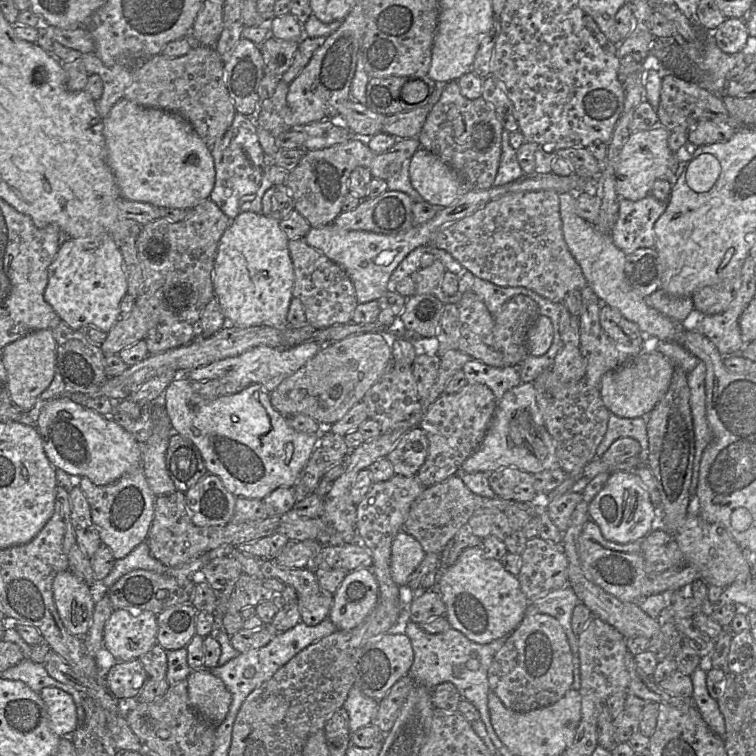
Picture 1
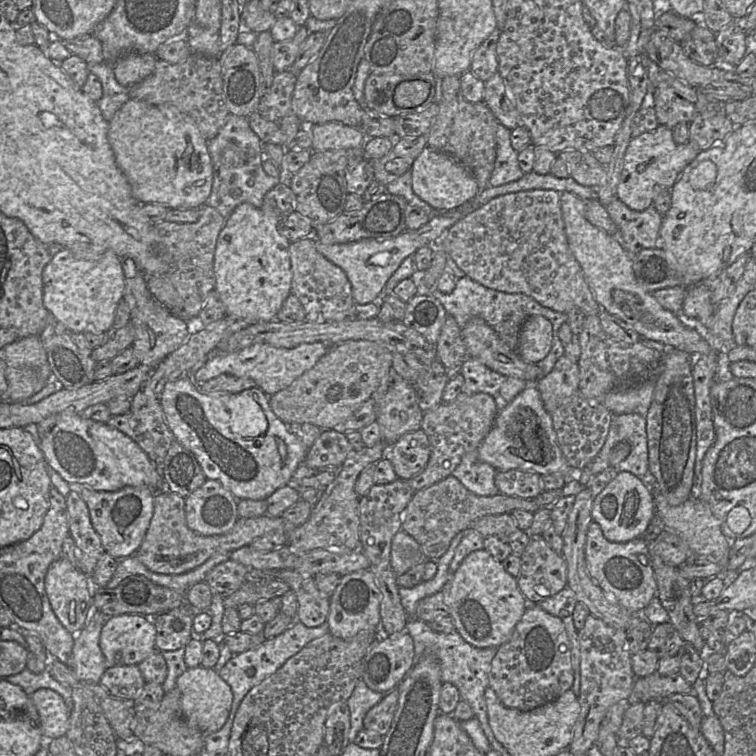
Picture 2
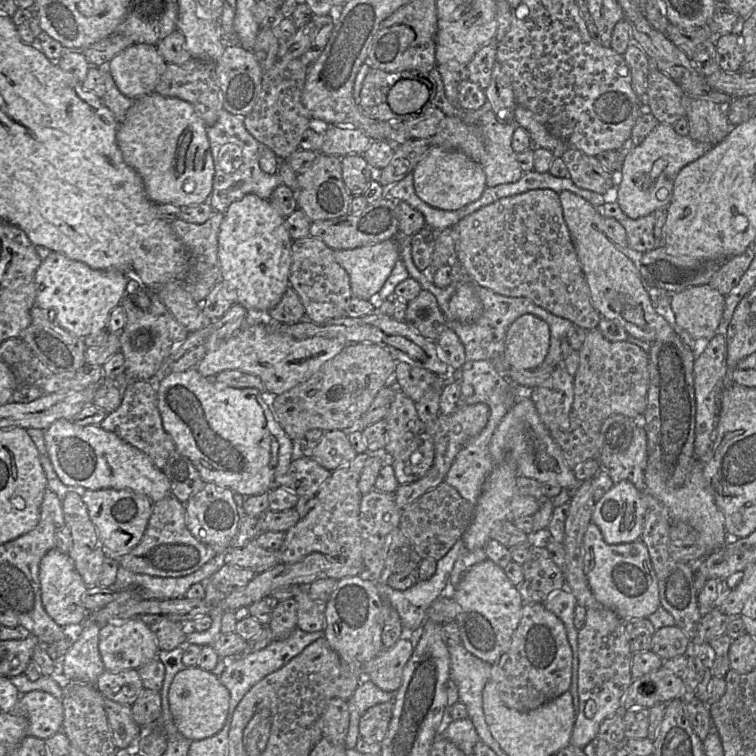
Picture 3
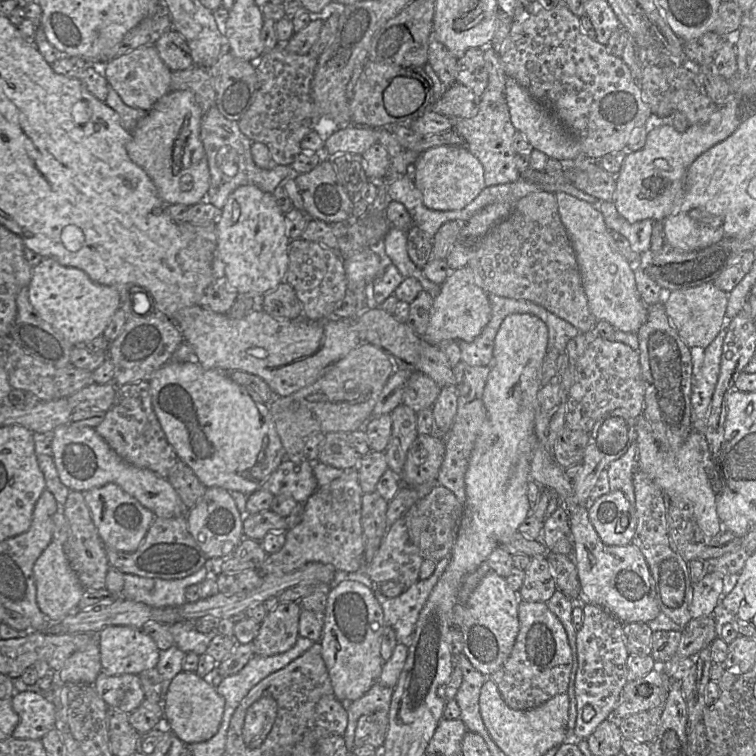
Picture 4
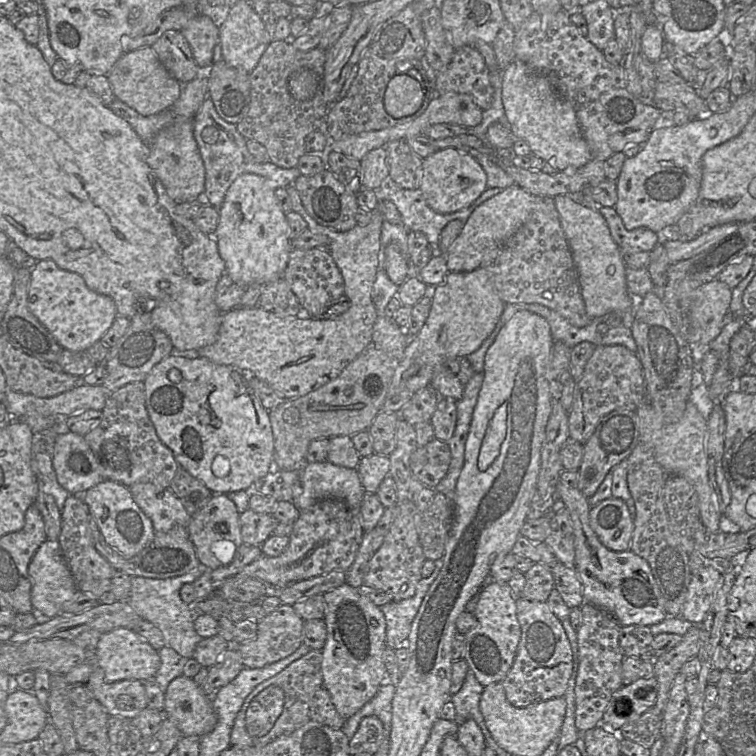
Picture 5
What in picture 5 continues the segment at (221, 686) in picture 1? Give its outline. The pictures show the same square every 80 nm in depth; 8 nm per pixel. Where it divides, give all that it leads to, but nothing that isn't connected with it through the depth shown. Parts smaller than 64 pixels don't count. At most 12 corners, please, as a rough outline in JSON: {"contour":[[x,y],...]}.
{"contour":[[174,678],[164,715],[183,736],[217,724],[212,700],[192,678]]}

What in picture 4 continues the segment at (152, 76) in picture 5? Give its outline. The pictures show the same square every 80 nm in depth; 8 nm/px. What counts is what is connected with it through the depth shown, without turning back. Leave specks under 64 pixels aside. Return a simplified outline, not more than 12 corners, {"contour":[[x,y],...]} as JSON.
{"contour":[[154,45],[101,66],[130,107],[149,111],[171,91]]}

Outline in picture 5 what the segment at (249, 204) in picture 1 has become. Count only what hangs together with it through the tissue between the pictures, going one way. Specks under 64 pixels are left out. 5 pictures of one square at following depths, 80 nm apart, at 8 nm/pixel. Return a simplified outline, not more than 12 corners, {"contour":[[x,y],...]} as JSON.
{"contour":[[209,96],[193,133],[205,166],[205,204],[221,207],[241,174],[275,190],[302,175],[297,167],[257,162],[236,124]]}

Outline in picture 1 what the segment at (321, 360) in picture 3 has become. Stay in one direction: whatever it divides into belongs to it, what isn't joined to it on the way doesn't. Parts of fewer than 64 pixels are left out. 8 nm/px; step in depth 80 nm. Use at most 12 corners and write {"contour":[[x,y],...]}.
{"contour":[[324,345],[258,346],[178,373],[259,384],[270,394]]}

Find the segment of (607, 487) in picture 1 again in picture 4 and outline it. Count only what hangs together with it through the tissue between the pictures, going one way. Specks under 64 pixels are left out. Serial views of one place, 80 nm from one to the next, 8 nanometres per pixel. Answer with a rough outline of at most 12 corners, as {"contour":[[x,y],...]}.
{"contour":[[622,491],[589,505],[605,545],[625,546],[636,531],[636,507]]}

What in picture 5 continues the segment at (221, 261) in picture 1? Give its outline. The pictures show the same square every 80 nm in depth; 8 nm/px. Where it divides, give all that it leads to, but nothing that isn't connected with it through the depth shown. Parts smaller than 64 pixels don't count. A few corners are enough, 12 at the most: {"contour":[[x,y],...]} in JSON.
{"contour":[[239,175],[214,233],[226,274],[283,277],[292,251],[272,182]]}

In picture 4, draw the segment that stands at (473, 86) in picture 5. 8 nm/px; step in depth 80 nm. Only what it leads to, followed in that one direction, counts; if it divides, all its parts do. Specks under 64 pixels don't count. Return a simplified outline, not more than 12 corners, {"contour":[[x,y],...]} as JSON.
{"contour":[[481,48],[457,60],[456,83],[478,97],[489,75]]}

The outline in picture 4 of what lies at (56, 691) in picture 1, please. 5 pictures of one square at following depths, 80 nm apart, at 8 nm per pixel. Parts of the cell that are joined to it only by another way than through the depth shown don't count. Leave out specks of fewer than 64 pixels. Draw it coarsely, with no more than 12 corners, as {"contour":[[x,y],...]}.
{"contour":[[18,692],[12,738],[41,740],[54,728],[55,706],[43,693]]}

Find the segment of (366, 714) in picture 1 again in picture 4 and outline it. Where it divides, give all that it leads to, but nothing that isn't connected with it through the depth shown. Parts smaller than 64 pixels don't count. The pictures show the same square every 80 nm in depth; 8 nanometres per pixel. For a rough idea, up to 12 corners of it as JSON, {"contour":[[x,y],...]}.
{"contour":[[375,683],[361,698],[347,703],[343,737],[350,753],[359,718],[389,712],[393,688]]}

